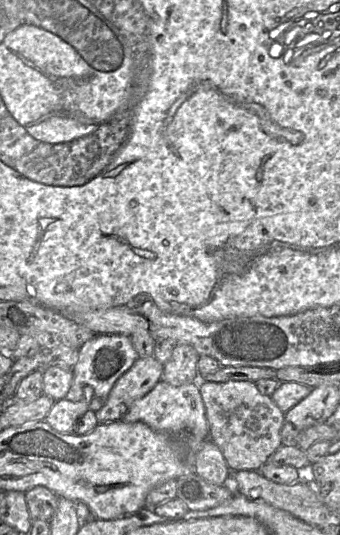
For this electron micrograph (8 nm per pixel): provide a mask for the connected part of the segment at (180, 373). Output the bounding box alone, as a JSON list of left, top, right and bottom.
[162,345,199,386]

